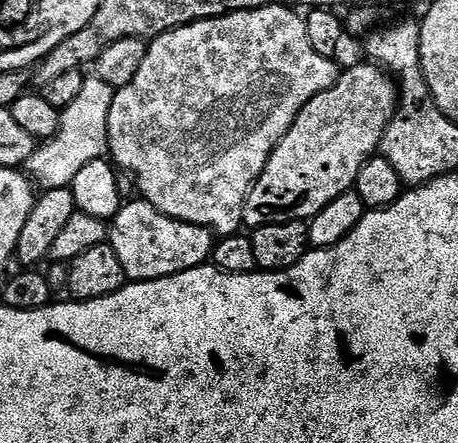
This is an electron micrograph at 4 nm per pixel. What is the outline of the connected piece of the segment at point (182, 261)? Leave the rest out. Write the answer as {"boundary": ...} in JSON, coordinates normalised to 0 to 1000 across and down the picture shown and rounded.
{"boundary":[[[312,451],[273,454],[240,501],[240,551],[258,569],[273,630],[334,637],[369,628],[426,600],[448,598],[463,580],[467,530],[448,510],[391,501]]]}

